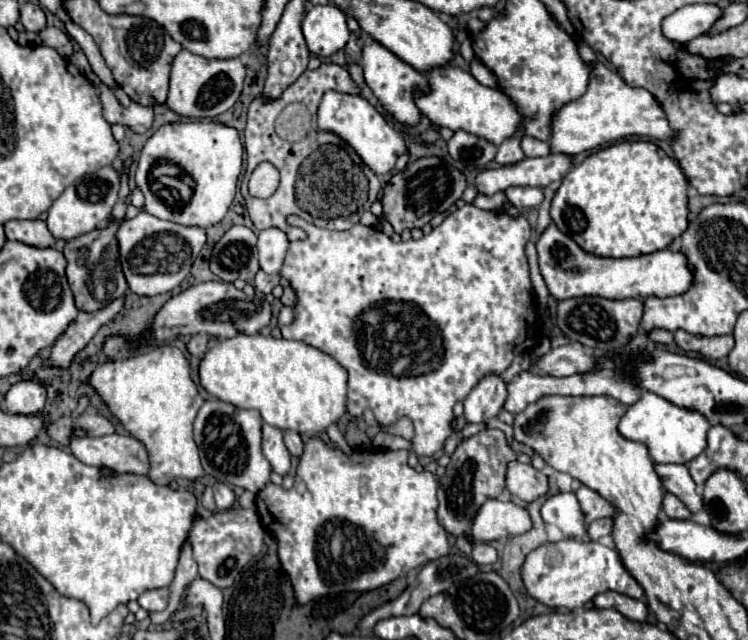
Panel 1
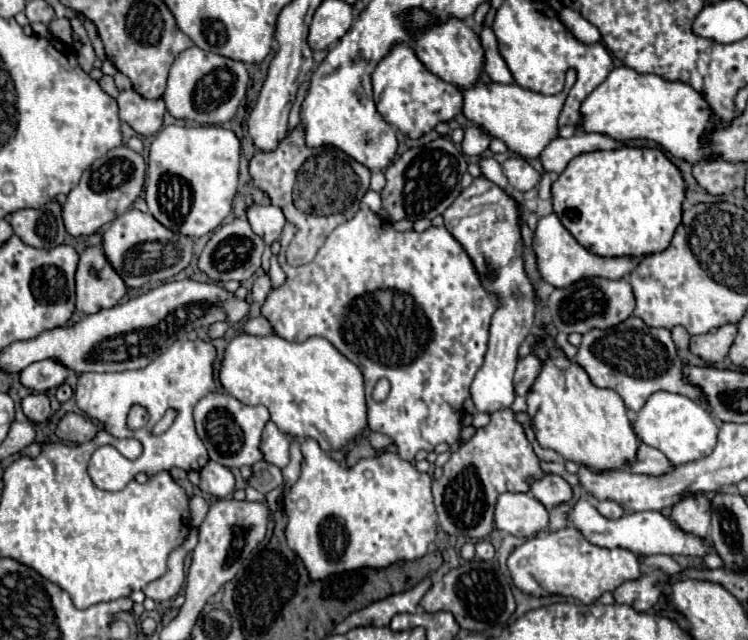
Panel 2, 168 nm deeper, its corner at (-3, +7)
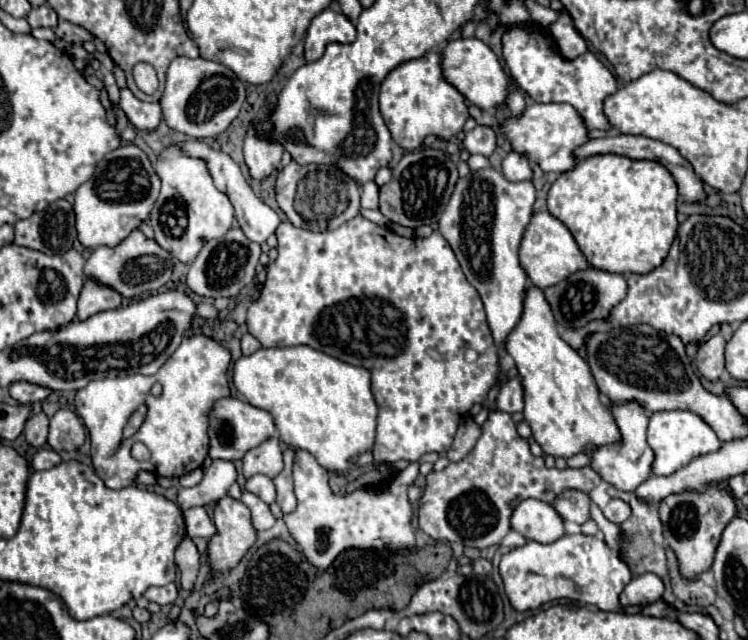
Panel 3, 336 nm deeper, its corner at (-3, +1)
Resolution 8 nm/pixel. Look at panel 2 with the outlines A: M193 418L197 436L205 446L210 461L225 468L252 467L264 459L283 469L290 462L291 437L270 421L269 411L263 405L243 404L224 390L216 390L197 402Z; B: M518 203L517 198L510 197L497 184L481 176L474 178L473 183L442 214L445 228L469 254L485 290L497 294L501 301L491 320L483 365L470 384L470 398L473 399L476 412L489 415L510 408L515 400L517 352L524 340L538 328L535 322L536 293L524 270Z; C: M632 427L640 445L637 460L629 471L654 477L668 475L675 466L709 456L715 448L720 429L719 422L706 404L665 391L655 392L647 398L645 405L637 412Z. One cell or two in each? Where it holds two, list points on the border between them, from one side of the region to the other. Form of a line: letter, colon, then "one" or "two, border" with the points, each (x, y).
A: two, border (269, 421), (264, 425), (261, 433), (260, 449), (264, 458)
B: one
C: two, border (640, 443), (643, 442), (658, 449), (673, 467)

